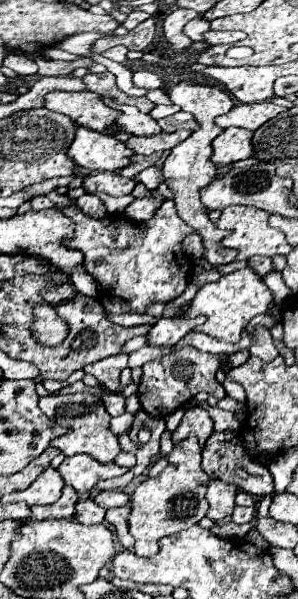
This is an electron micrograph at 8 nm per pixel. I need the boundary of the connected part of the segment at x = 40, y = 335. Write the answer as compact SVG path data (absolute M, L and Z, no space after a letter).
M39 304L33 308L33 332L35 338L43 346L57 346L61 340L67 338L67 322L57 318L55 310L47 304Z

